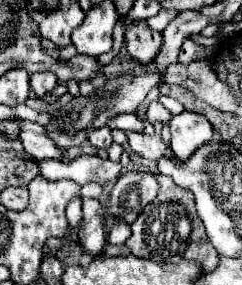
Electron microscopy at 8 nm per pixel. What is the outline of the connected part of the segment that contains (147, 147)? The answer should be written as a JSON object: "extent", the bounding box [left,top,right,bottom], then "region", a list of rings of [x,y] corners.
{"extent":[126,121,176,163],"region":[[[155,121],[155,133],[152,137],[146,135],[146,133],[126,133],[126,135],[128,135],[130,149],[132,149],[134,153],[138,153],[140,157],[150,159],[150,161],[154,161],[154,163],[160,161],[160,157],[172,157],[172,159],[176,159],[176,155],[170,151],[170,147],[162,143],[162,127],[163,123]]]}

